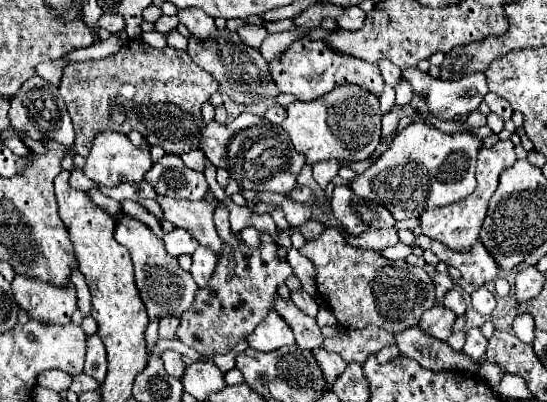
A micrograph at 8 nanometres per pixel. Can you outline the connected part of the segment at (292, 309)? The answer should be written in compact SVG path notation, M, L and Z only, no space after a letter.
M275 295L273 311L277 311L287 321L287 325L291 327L291 331L295 335L295 343L299 349L321 347L323 335L319 331L319 325L315 323L315 319L311 319L303 311L299 311L293 301L283 299L281 295Z

